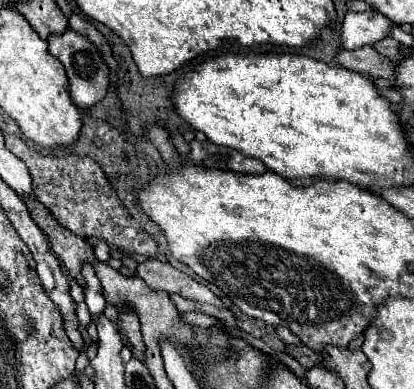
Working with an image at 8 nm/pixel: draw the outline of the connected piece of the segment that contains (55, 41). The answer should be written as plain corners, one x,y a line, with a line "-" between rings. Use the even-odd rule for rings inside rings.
66,29
62,35
48,37
50,53
64,65
66,77
68,77
68,93
74,101
74,105
80,111
88,111
96,103
104,99
104,93
110,89
110,67
104,63
104,57
96,49
94,43
86,39
86,35
78,35
74,29

